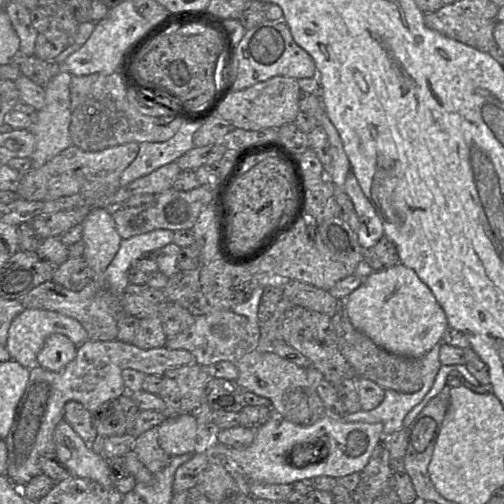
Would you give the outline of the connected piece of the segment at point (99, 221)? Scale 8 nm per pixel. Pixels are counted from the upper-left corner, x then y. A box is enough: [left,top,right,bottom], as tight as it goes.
[82,209,121,282]

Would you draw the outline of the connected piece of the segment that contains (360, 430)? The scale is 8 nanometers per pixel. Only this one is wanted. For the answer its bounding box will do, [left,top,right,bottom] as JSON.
[226,414,383,485]

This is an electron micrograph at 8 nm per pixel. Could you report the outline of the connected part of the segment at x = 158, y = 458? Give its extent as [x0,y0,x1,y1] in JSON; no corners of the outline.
[133,426,170,474]

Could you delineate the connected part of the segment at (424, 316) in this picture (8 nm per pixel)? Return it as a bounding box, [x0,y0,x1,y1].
[339,263,448,358]

